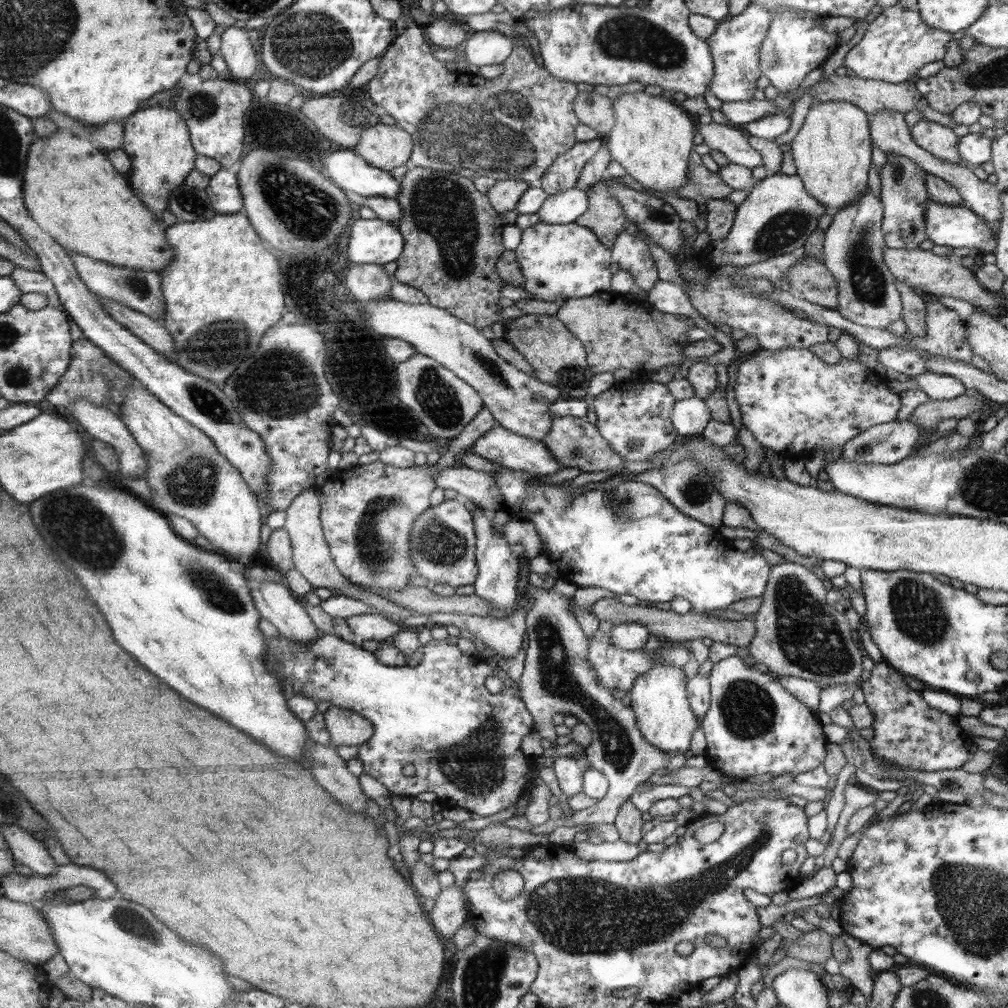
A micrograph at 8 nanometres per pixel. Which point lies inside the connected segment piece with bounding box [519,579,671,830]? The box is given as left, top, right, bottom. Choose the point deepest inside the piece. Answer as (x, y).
(558, 677)

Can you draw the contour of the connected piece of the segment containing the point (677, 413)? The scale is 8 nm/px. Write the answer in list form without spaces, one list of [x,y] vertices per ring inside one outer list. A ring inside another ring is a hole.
[[[695,396],[674,401],[670,411],[670,420],[678,435],[682,437],[702,434],[711,419],[711,412],[706,402]]]

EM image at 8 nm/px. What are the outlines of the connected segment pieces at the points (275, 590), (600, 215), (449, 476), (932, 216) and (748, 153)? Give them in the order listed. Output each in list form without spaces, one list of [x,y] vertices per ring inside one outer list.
[[[274,579],[265,581],[255,590],[251,590],[251,598],[254,600],[255,606],[259,607],[260,614],[268,622],[272,622],[280,634],[287,639],[297,643],[310,643],[310,641],[316,640],[316,637],[319,636],[319,628],[315,625],[311,615],[308,614],[302,599],[296,597],[294,592],[282,582]]]
[[[599,181],[587,193],[590,195],[590,205],[587,212],[578,218],[578,223],[595,231],[600,242],[611,250],[618,233],[624,229],[631,230],[632,222],[624,214],[618,200],[612,198],[612,192],[608,190],[606,182],[602,184]]]
[[[463,465],[461,468],[443,468],[435,474],[435,482],[442,490],[454,490],[460,498],[478,508],[501,508],[503,497],[496,489],[493,477],[488,473],[478,472]]]
[[[929,198],[927,212],[927,232],[935,245],[950,248],[970,248],[985,254],[993,253],[996,248],[996,227],[986,223],[965,205],[946,205]]]
[[[712,122],[699,124],[698,129],[703,142],[725,154],[730,162],[749,169],[765,165],[763,155],[751,146],[750,139],[739,127]]]

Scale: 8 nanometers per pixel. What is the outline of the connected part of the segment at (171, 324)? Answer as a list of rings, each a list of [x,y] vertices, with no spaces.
[[[240,210],[236,214],[214,214],[214,218],[210,220],[177,221],[172,226],[165,227],[167,240],[176,256],[174,262],[160,274],[162,296],[166,302],[166,313],[161,323],[176,344],[173,361],[184,370],[220,387],[242,362],[251,359],[259,349],[264,333],[276,325],[284,312],[278,258],[266,252],[246,215],[244,210]]]

